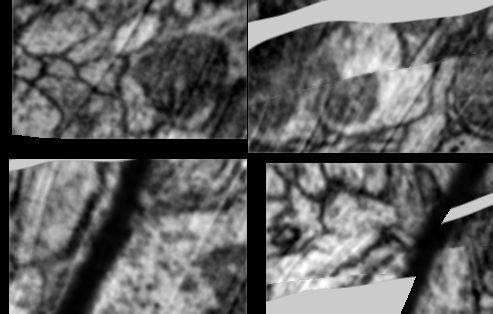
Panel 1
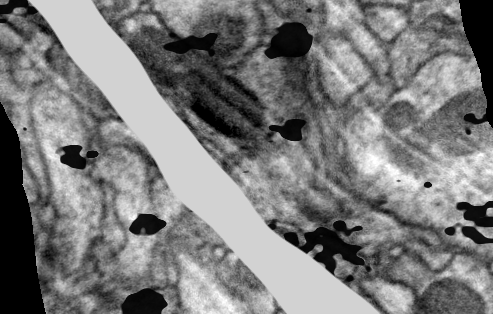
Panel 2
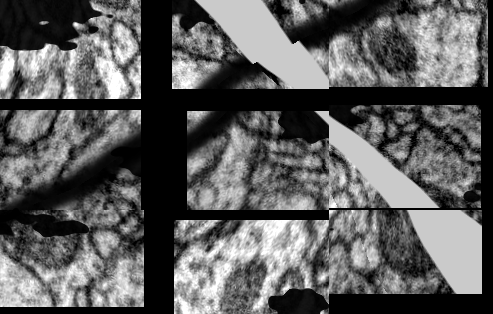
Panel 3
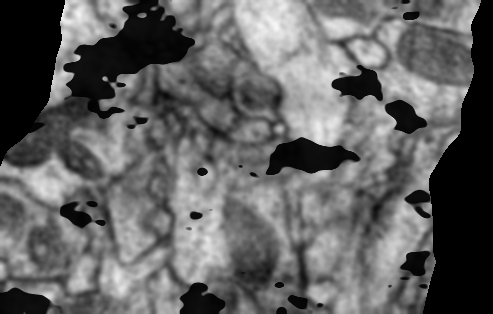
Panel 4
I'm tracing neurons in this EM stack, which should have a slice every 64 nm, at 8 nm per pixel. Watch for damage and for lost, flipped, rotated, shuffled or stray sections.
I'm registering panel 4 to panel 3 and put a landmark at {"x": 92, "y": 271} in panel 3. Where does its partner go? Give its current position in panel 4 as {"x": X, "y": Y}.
{"x": 101, "y": 0}

